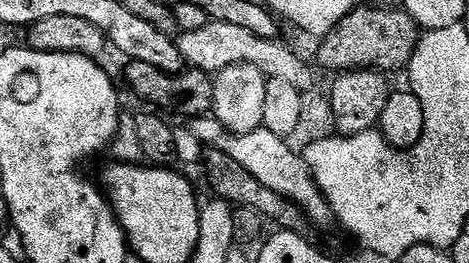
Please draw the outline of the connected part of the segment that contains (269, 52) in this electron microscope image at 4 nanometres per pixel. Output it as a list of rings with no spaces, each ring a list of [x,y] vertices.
[[[208,20],[205,28],[197,28],[197,32],[182,32],[177,41],[184,63],[212,76],[220,74],[230,66],[249,64],[269,80],[286,80],[301,92],[308,92],[307,90],[315,86],[315,74],[301,55],[294,54],[285,43],[279,42],[280,40],[253,36],[253,32],[248,32],[246,28],[236,28],[234,24]]]

